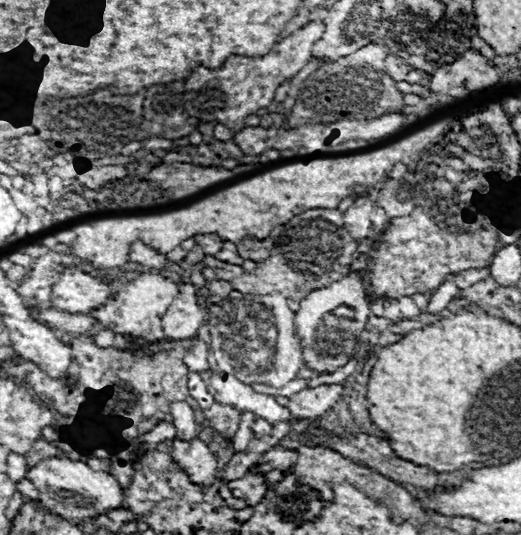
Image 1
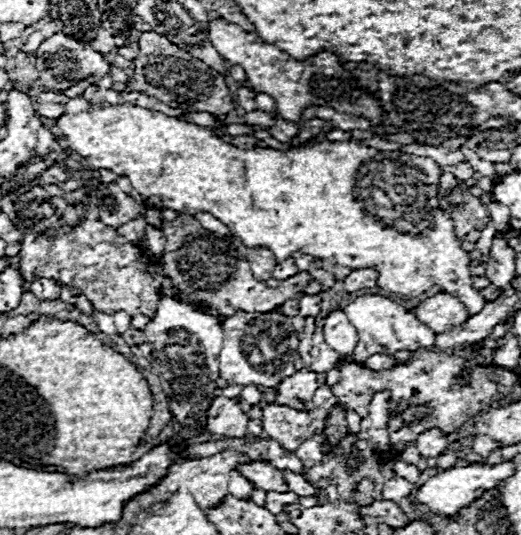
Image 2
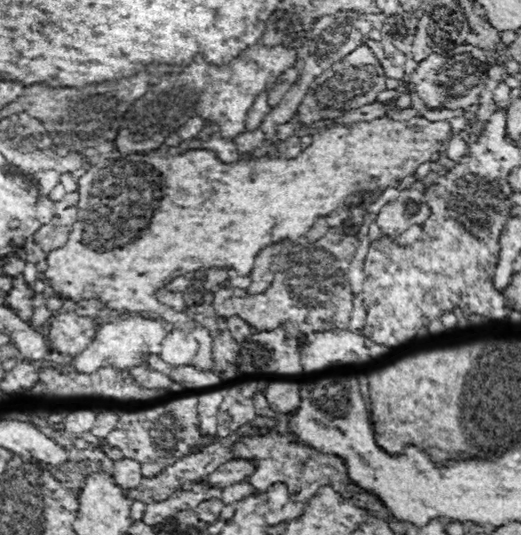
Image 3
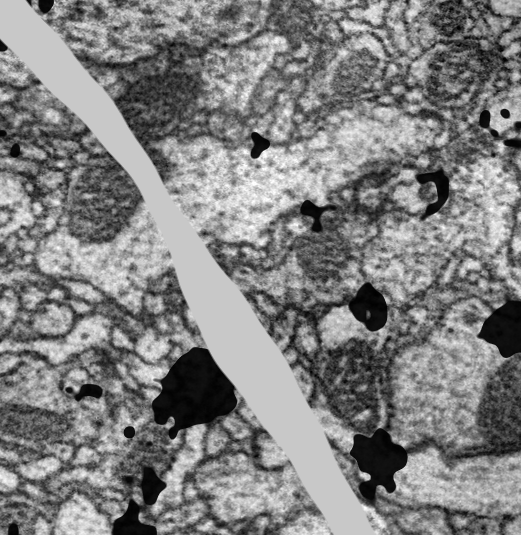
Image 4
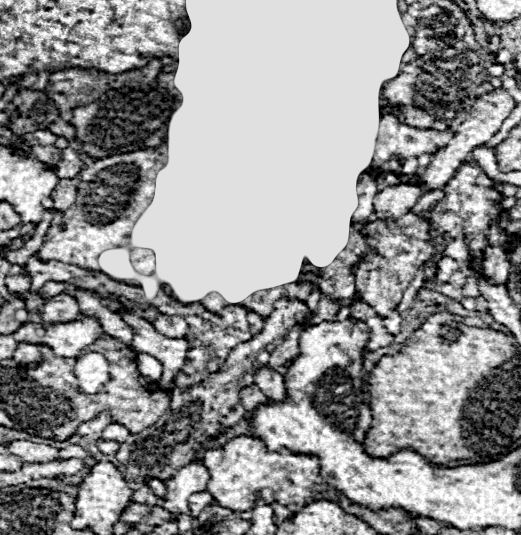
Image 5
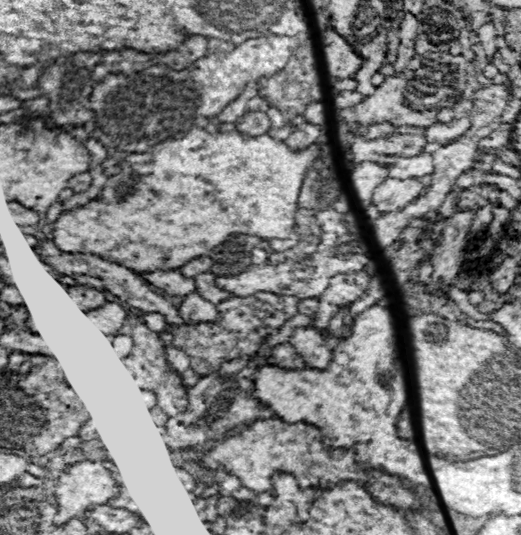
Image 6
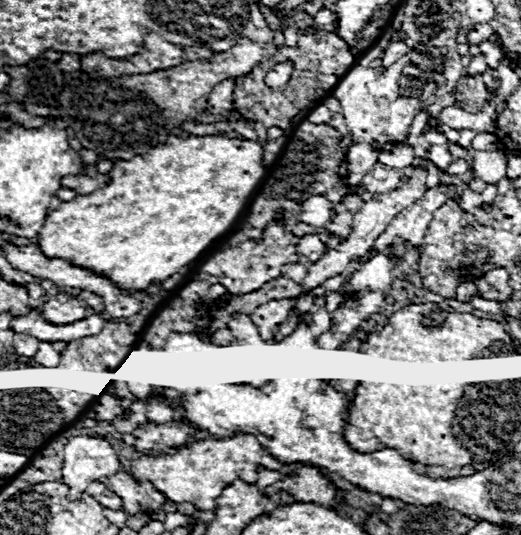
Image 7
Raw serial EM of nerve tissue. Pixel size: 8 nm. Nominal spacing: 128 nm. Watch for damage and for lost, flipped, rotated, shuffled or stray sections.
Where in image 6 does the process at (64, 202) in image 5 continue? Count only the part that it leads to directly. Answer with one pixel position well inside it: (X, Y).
(80, 184)

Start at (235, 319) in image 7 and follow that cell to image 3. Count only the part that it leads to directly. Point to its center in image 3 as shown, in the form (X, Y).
(284, 395)

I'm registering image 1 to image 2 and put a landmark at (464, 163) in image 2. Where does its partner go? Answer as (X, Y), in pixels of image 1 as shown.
(61, 177)

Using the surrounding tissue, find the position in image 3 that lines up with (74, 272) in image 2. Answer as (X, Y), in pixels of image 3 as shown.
(450, 296)

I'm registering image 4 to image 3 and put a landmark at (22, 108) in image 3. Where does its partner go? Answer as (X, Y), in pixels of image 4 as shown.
(7, 111)

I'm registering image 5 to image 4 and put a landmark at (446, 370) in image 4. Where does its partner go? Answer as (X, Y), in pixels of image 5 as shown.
(427, 383)

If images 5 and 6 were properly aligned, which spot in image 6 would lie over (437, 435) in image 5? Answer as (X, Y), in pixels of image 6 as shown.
(439, 430)

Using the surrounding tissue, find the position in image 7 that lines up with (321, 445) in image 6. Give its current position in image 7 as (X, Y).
(276, 463)

